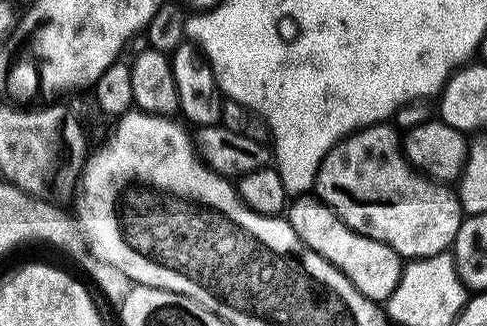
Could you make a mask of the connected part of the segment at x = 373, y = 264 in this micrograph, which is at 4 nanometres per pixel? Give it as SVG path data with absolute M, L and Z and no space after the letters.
M300 195L296 201L287 206L286 219L294 227L298 239L306 243L322 259L326 259L350 283L354 283L356 290L362 295L366 295L377 303L387 302L392 293L398 287L400 274L402 272L402 258L386 243L375 241L369 237L364 237L360 233L355 233L339 215L329 205L312 195Z

